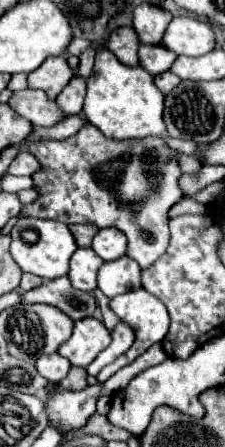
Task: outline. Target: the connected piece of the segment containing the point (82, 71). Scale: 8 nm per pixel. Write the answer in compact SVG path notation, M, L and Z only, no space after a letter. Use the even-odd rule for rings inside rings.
M85 50L85 52L79 56L79 66L77 66L77 70L75 70L75 76L89 78L91 68L93 68L93 60L95 60L95 52L93 52L93 50Z

